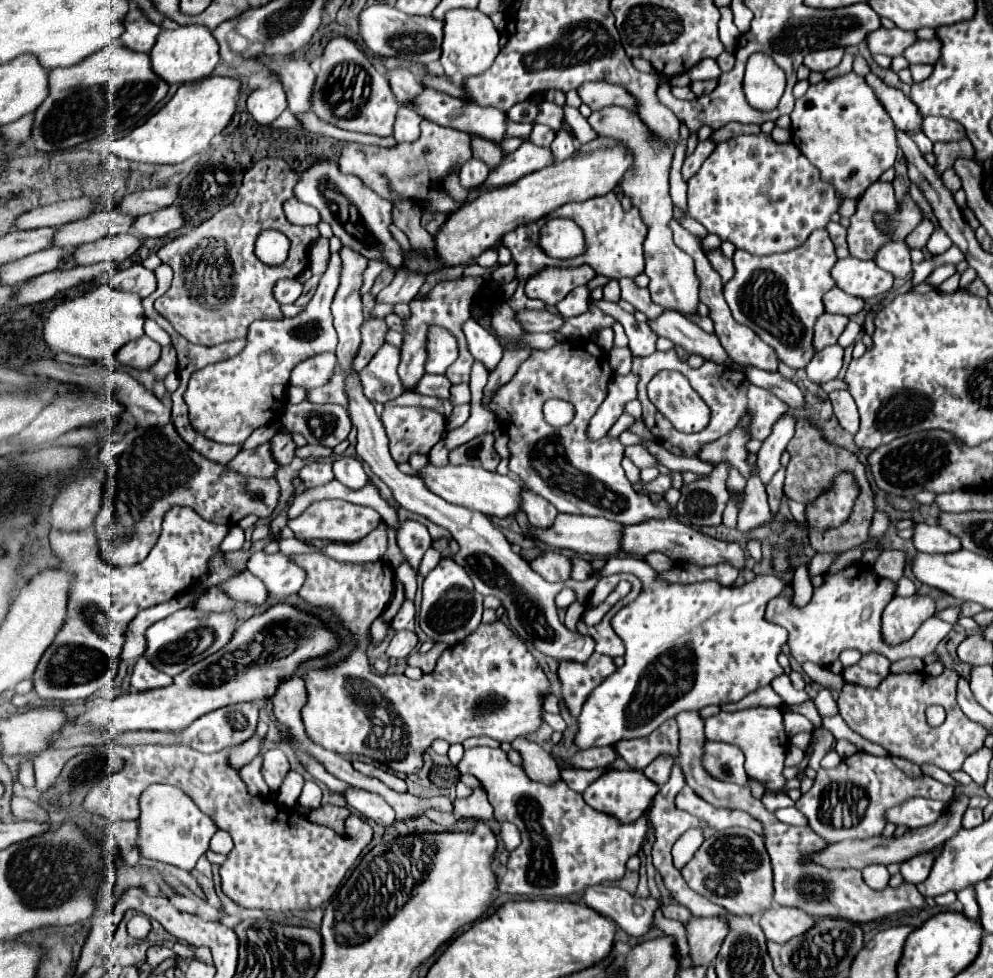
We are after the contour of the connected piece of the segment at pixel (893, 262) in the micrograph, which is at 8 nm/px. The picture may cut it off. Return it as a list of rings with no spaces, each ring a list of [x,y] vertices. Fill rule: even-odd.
[[[886,243],[878,255],[874,257],[876,265],[880,265],[884,271],[892,273],[894,277],[908,277],[912,273],[912,261],[910,261],[910,249],[906,243]]]

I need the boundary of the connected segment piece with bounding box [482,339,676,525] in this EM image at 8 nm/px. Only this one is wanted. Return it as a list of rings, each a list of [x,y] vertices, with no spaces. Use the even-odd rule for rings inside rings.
[[[566,339],[548,351],[534,349],[516,375],[482,403],[484,409],[500,419],[502,427],[508,427],[508,469],[524,481],[530,491],[548,499],[560,513],[598,515],[626,525],[676,517],[676,511],[666,499],[654,503],[648,495],[634,493],[620,465],[624,445],[619,438],[586,439],[586,427],[608,395],[610,377],[612,367],[608,363],[608,353],[590,339]],[[550,397],[574,405],[576,417],[570,425],[556,429],[544,423],[542,405]]]

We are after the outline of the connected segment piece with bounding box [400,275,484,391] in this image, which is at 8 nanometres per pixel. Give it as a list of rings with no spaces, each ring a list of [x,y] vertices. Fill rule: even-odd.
[[[460,275],[456,279],[450,281],[442,281],[436,283],[436,287],[424,297],[424,299],[414,299],[410,303],[410,319],[404,323],[406,325],[406,335],[404,335],[404,345],[402,345],[402,359],[400,359],[400,381],[404,385],[404,389],[416,389],[418,381],[422,379],[424,371],[424,359],[426,359],[426,351],[424,351],[424,343],[428,343],[428,327],[430,325],[438,325],[444,327],[448,331],[452,331],[452,335],[456,335],[458,347],[460,347],[460,355],[456,359],[456,363],[452,363],[452,367],[448,367],[446,377],[452,382],[468,382],[470,377],[470,365],[474,361],[474,357],[470,355],[470,351],[466,349],[466,339],[464,333],[460,329],[460,325],[470,317],[470,307],[474,303],[474,299],[480,295],[484,287],[484,279],[482,277],[468,277],[468,275]]]

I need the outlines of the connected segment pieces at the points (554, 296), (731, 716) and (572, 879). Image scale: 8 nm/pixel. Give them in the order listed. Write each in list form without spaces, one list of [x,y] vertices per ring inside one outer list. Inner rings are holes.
[[[546,267],[532,275],[525,285],[528,297],[536,297],[554,307],[560,299],[564,299],[578,285],[586,285],[596,273],[592,267]]]
[[[752,707],[736,713],[724,713],[706,719],[706,739],[732,743],[746,755],[748,777],[768,781],[768,789],[782,789],[786,779],[782,777],[788,735],[784,731],[784,717],[778,707]]]
[[[492,747],[468,749],[458,769],[460,773],[474,775],[482,783],[488,801],[494,807],[496,821],[500,823],[508,821],[520,829],[522,843],[508,855],[506,871],[498,883],[498,891],[502,893],[558,899],[558,897],[582,893],[586,887],[600,885],[602,881],[618,881],[624,877],[626,861],[640,851],[640,845],[646,839],[650,827],[646,813],[636,823],[626,823],[626,825],[618,823],[614,815],[600,813],[588,807],[588,803],[584,803],[582,799],[582,793],[576,793],[570,787],[566,787],[562,779],[558,779],[554,785],[536,783],[534,779],[528,779],[528,775],[524,775],[524,767],[512,765],[508,755],[502,749],[492,749]]]

